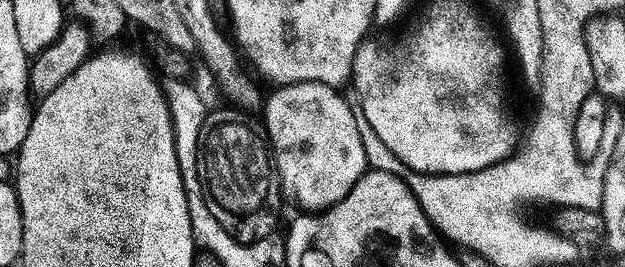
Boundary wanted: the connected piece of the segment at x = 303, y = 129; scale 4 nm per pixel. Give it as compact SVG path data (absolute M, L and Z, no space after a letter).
M299 82L273 91L263 108L264 127L284 195L293 198L303 210L332 208L369 170L356 109L349 106L338 89L321 83Z

